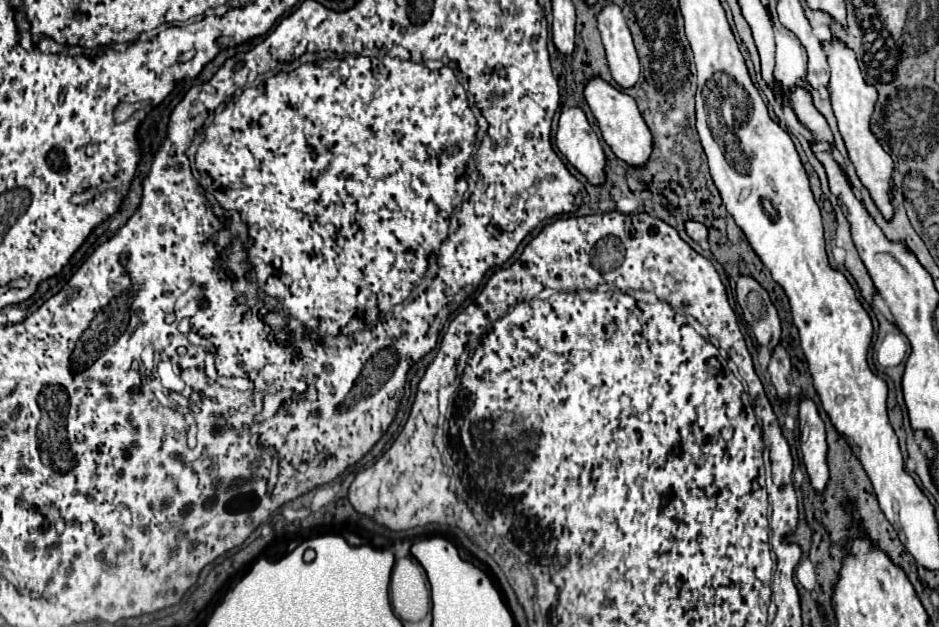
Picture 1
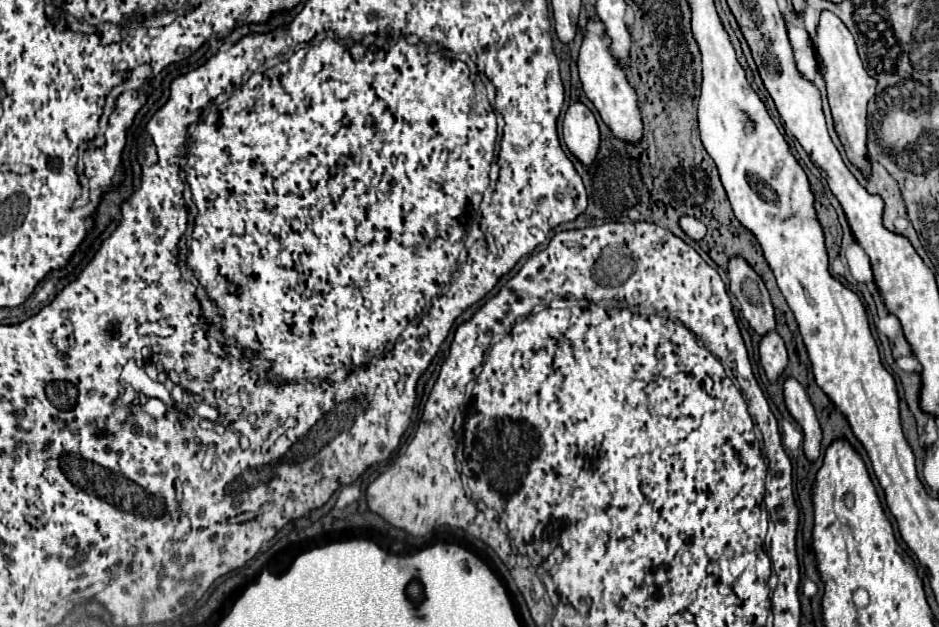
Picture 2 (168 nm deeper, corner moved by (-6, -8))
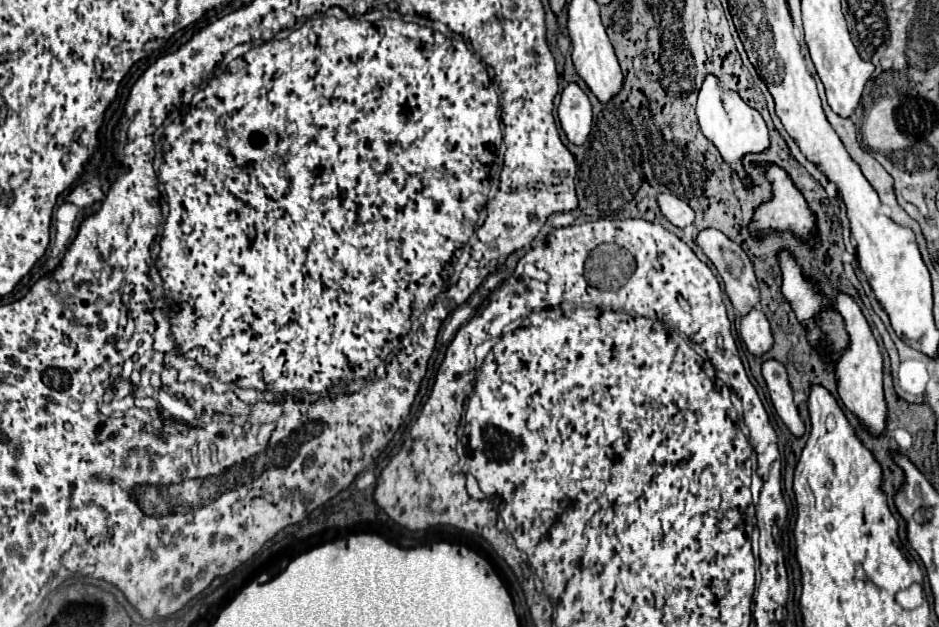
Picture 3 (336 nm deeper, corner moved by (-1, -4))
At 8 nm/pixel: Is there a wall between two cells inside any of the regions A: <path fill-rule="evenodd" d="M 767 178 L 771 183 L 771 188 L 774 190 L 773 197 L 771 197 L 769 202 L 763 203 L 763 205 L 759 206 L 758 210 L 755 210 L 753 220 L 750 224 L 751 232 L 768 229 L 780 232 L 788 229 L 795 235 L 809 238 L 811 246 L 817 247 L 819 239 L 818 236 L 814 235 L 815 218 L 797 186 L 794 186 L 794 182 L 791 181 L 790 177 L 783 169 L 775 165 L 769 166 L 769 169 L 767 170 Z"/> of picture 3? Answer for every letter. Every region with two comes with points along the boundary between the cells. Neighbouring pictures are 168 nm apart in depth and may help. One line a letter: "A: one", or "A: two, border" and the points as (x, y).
A: one

